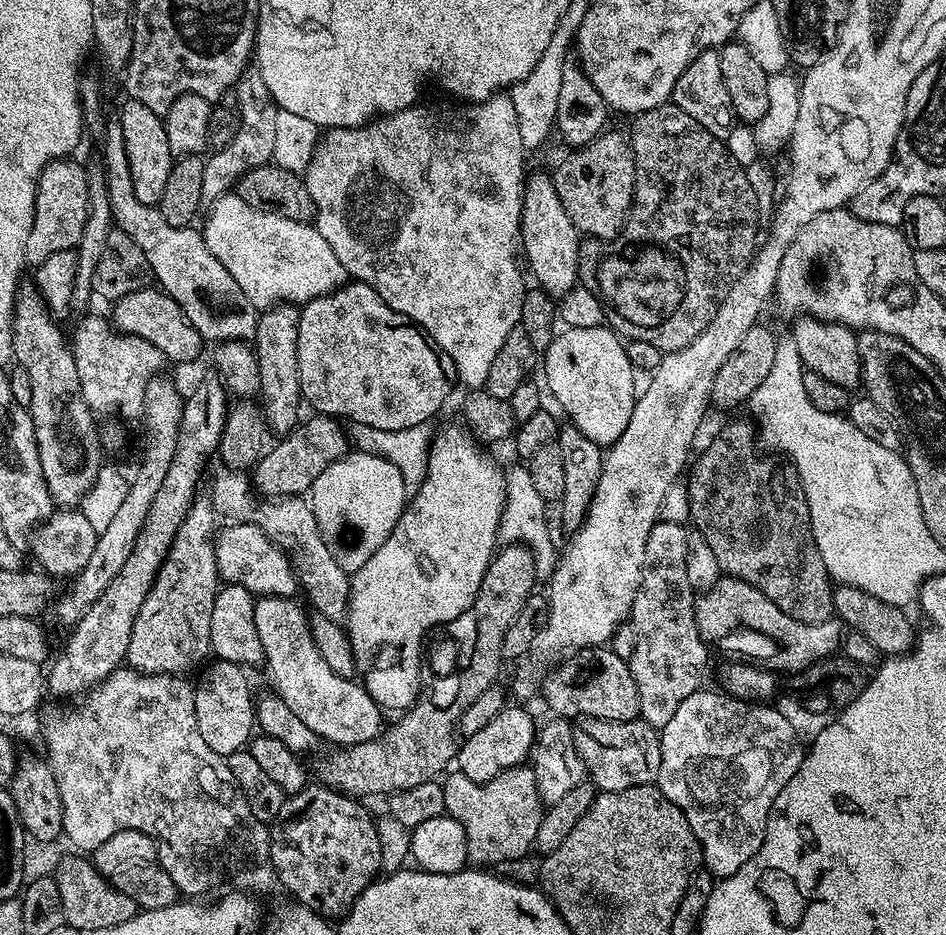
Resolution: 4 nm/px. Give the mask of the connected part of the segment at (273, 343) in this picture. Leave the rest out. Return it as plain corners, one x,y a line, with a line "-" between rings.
279,303
263,309
256,318
256,333
252,335
251,347
256,354
258,362
258,374
260,375
259,395
265,396
262,400
262,411
268,427
277,437
283,438
296,427
300,416
300,379
298,378
298,322
300,321
300,308
294,304

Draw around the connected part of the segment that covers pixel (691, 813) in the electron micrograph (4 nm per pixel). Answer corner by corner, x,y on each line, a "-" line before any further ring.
701,690
690,694
690,698
678,706
674,718
659,729
662,746
660,793
686,814
686,822
690,822
690,830
694,830
700,843
703,867
716,878
734,875
750,862
750,858
754,858
754,854
758,854
774,798
778,798
782,786
798,774
798,766
806,751
790,722
782,718
780,708
768,707
772,706
764,702
737,700
720,690

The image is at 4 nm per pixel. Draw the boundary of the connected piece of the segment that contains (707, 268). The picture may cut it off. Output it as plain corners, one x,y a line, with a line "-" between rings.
669,102
654,110
646,110
639,113
633,120
636,121
632,124
630,143
632,157
636,163
636,194
634,197
636,241
624,241
620,238
585,239
578,258
578,280
582,287
597,296
611,315
612,312
616,315
612,321
610,320
610,324
621,337
627,338
629,341
646,342
662,354
667,354
690,346
690,342
694,342
694,338
698,338
698,334
702,334
702,330
706,330
706,326
714,318
721,300
727,296
728,291
734,286
734,282
738,282
738,278
742,278
742,274
751,264
752,256
758,247
758,237
761,235
760,204
756,201
756,188
752,185
751,178
744,173
745,165
737,161
736,157
728,151
727,143
721,137
710,134
710,130
698,126
698,122
694,122
694,118
690,118
690,114
686,114
686,110
682,110
677,104

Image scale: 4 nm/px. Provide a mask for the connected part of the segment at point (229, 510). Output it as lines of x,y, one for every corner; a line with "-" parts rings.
220,470
212,480
210,503
213,509
221,517
229,516
229,521
253,524
262,529
266,538
270,538
270,542
274,542
274,546
281,548
291,560
292,567
296,569
299,591
308,595
314,612
325,615
332,621
343,621
348,615
350,576
342,570
334,554
330,554
318,530
311,503
299,496
286,496
275,502
261,502
257,493
250,487
249,477
247,480
244,476
247,475
240,470

